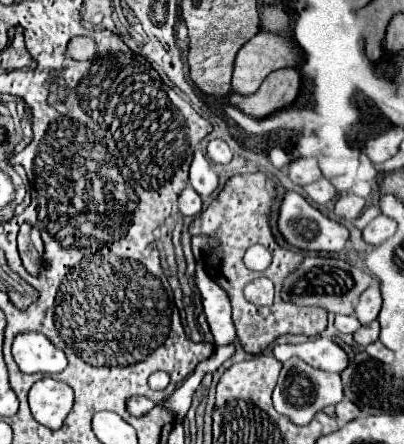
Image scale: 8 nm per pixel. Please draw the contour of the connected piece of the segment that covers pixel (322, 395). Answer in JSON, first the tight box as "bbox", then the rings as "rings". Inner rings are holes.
{"bbox":[274,358,342,426],"rings":[[[290,358],[282,364],[278,384],[274,388],[274,408],[278,414],[286,416],[296,426],[306,426],[318,412],[322,412],[326,406],[336,406],[342,400],[342,382],[340,374],[334,372],[322,372],[298,358]]]}

